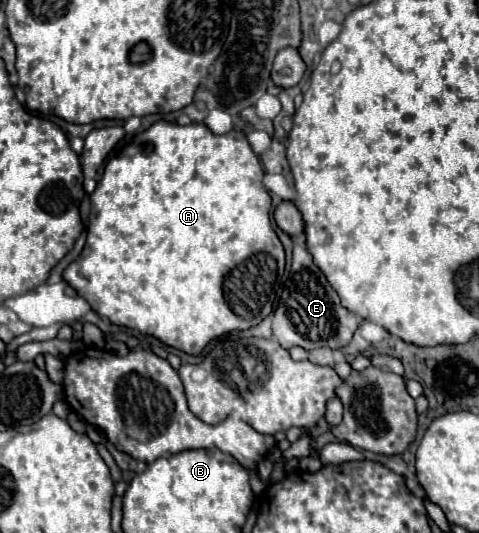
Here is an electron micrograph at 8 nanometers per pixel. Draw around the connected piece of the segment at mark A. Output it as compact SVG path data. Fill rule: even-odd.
M158 121L150 129L136 133L132 141L124 145L124 149L114 155L104 169L102 181L98 181L94 193L90 195L90 227L88 227L88 239L86 239L86 253L78 259L72 261L62 277L64 281L76 289L90 307L110 319L110 323L136 329L144 335L156 337L162 343L180 349L190 355L200 355L204 347L222 335L228 335L232 331L246 331L250 327L256 327L264 317L270 315L272 311L272 301L274 301L274 291L272 285L278 279L280 273L284 273L284 247L272 229L270 223L270 195L262 185L264 169L260 165L260 159L256 153L250 149L244 133L238 129L232 129L230 133L224 135L214 135L204 123L190 123L186 127L180 127L176 123L166 123Z

